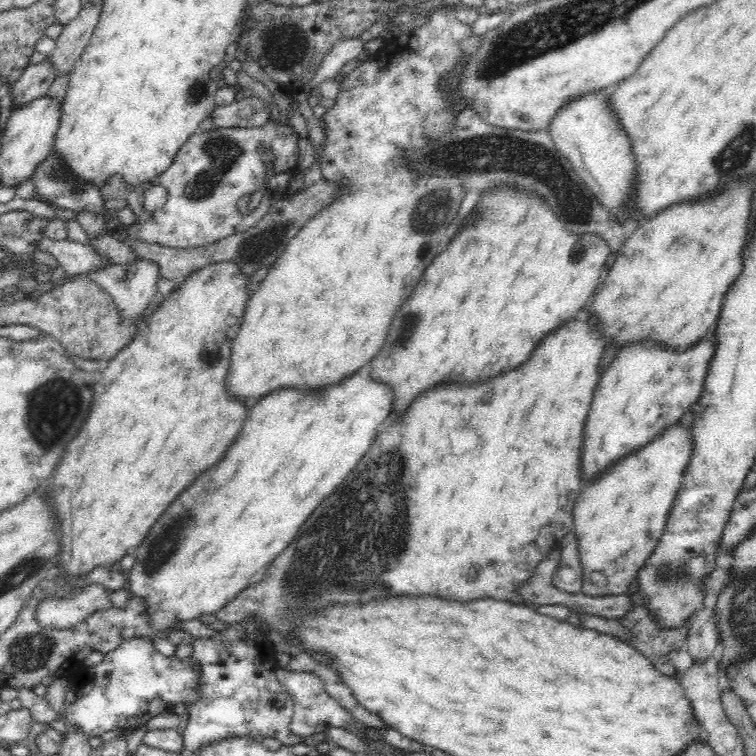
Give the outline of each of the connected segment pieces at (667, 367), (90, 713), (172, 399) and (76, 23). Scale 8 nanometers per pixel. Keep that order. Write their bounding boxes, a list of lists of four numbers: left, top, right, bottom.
[[580,333,716,482],[64,637,198,739],[46,261,251,574],[50,3,101,76]]

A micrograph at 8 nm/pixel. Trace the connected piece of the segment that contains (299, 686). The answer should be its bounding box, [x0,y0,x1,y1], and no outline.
[276,670,369,737]

